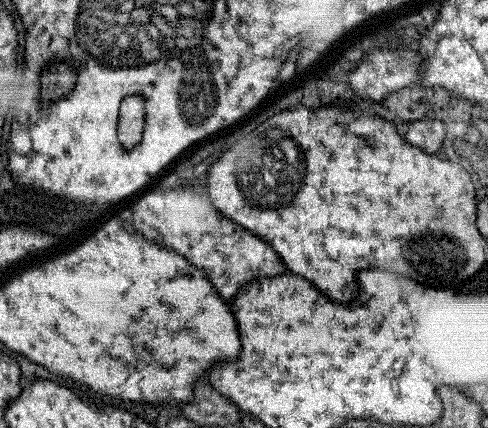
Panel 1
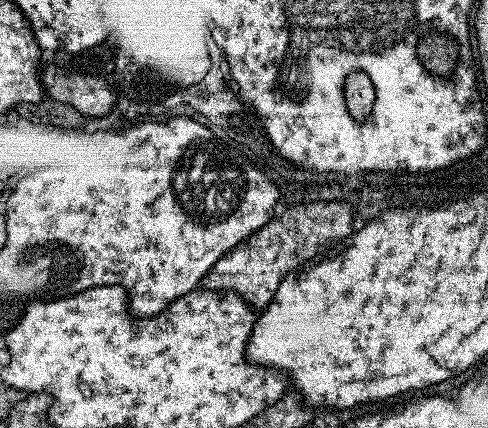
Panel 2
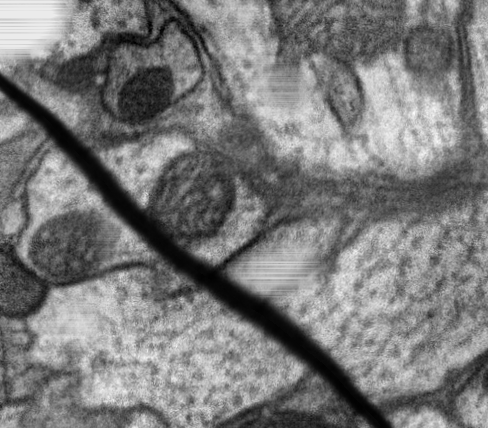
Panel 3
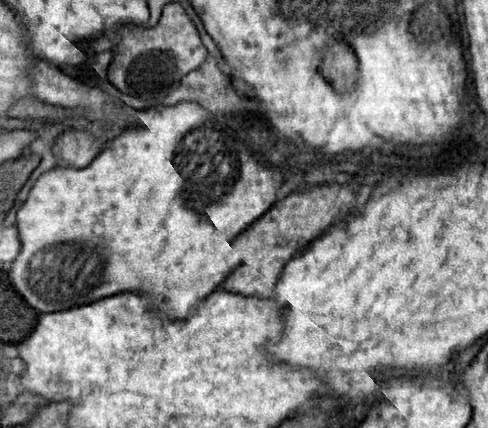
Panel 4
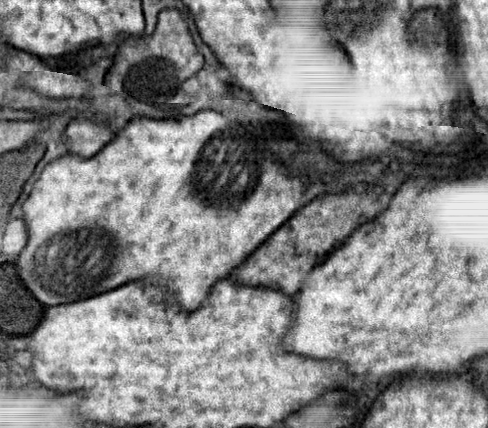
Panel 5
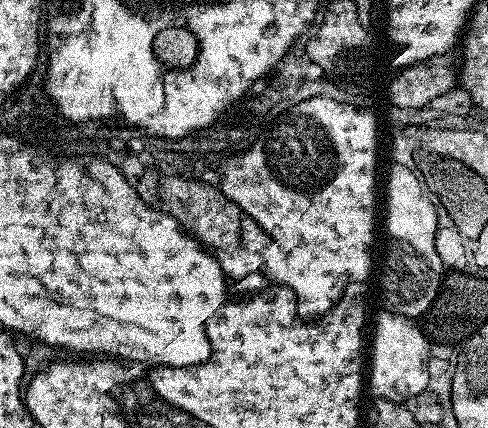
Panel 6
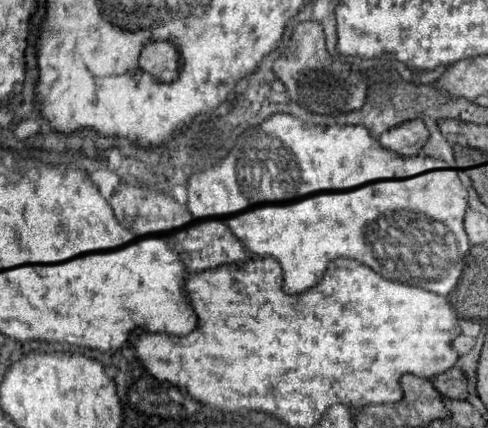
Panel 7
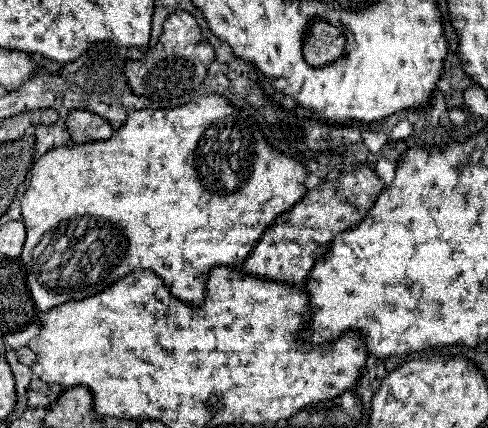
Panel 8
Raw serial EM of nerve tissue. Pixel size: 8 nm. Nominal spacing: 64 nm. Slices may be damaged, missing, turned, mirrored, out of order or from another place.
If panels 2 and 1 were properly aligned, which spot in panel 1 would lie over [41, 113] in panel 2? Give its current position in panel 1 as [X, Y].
[435, 94]

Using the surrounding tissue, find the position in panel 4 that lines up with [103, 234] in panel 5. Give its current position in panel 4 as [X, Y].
[100, 242]

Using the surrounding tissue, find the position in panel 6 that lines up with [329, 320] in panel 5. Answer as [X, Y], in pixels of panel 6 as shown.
[198, 309]

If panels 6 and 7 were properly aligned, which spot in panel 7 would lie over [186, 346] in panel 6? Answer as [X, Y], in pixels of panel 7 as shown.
[179, 318]

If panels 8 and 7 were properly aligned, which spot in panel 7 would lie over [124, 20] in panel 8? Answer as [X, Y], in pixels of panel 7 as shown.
[365, 31]

